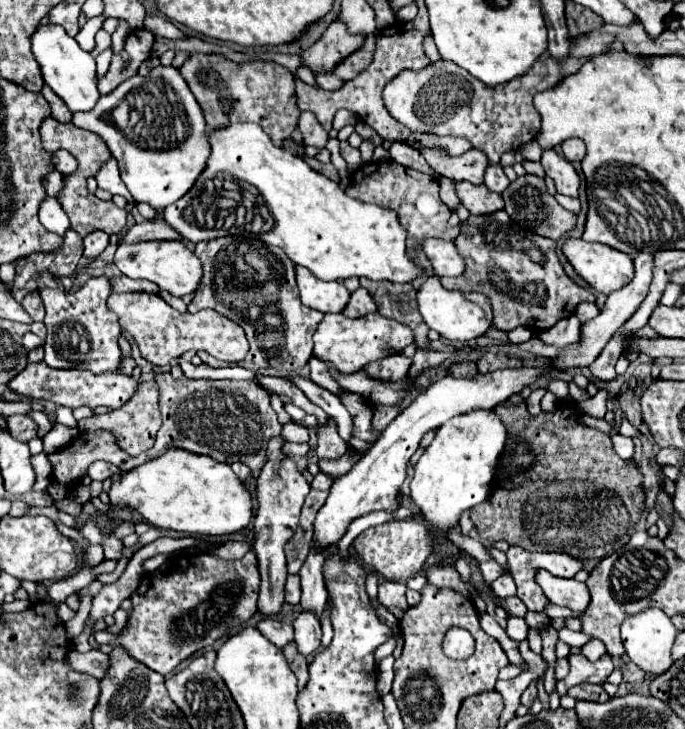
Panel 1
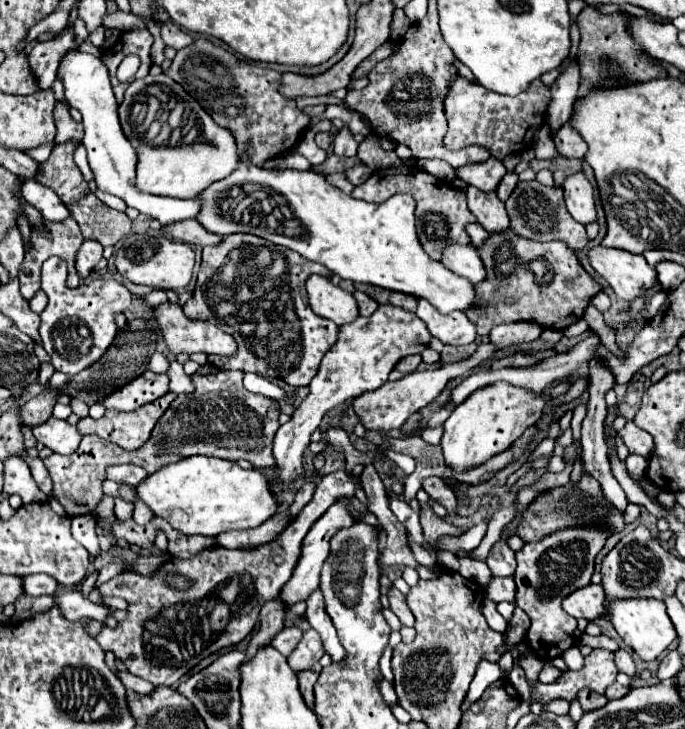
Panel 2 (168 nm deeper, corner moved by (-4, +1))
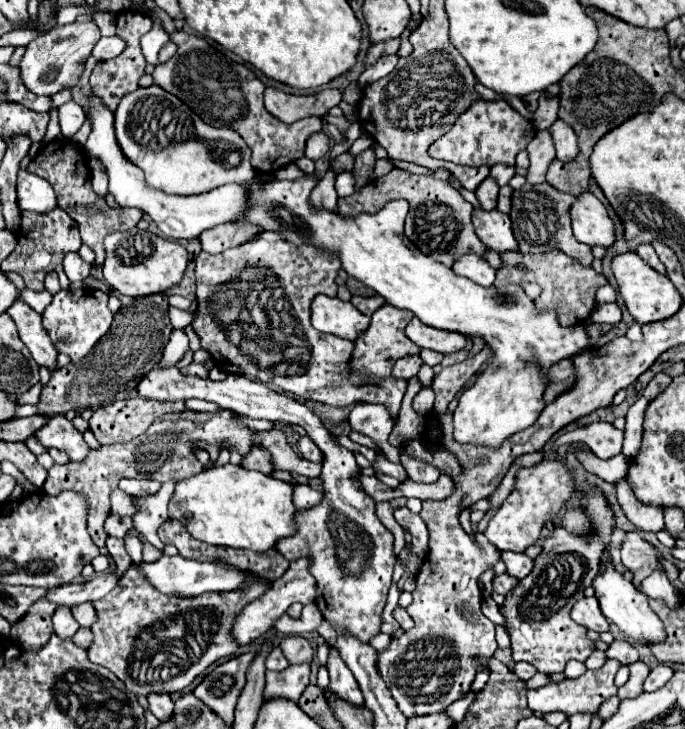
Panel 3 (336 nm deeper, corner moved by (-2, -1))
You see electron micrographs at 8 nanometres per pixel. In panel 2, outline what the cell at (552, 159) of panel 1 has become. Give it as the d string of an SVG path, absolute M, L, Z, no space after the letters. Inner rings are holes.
M582 172L566 176L562 190L564 190L566 208L574 220L578 220L580 224L588 224L588 222L596 220L592 184L586 180L586 176Z

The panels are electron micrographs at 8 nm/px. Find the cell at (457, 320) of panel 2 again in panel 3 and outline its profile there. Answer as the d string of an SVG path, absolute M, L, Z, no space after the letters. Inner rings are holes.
M418 318L410 320L410 324L406 326L406 336L418 348L428 348L428 350L434 350L434 352L440 352L440 354L458 352L466 344L466 338L460 336L458 332L444 332L444 330L426 326Z

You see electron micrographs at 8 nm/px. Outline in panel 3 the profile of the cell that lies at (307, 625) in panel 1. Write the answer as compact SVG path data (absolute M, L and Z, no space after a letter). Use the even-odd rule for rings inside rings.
M300 664L300 666L288 666L282 672L266 672L266 686L264 686L264 700L274 700L274 698L286 698L292 702L298 702L302 692L308 686L308 676L310 676L310 666Z

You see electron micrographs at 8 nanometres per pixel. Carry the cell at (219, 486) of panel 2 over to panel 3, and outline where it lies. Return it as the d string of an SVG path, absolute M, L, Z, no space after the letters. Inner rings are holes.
M224 464L216 468L208 468L188 480L180 480L176 492L170 500L170 518L186 524L188 532L206 544L214 546L230 546L244 548L254 552L266 552L276 546L278 540L296 534L296 506L292 502L292 486L274 476L266 476L256 470L244 470L234 464Z

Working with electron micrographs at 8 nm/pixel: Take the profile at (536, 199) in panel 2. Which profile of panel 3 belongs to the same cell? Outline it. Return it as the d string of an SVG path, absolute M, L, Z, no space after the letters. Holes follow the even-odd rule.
M542 182L538 186L534 184L524 184L520 190L512 194L512 230L514 236L520 244L522 254L538 254L538 252L550 252L550 250L560 250L566 256L574 258L582 266L590 266L594 256L592 250L586 244L580 244L572 236L572 220L570 220L570 206L576 202L576 196L566 194L556 190L554 186Z

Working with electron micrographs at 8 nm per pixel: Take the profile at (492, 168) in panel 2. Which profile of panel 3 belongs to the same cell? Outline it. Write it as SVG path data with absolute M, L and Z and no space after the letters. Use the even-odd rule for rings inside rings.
M486 178L480 184L480 188L476 190L476 196L478 196L478 200L480 200L484 210L490 212L492 208L496 208L496 198L498 198L498 184L496 184L496 180L494 178Z

